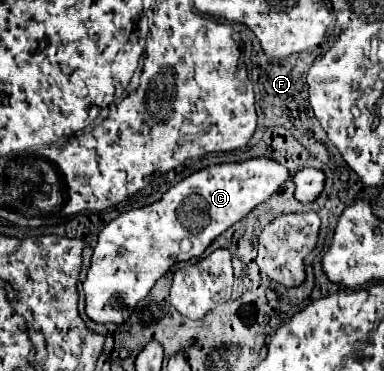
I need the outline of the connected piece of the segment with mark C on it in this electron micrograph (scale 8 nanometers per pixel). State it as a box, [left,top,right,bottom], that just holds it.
[82,158,290,324]

